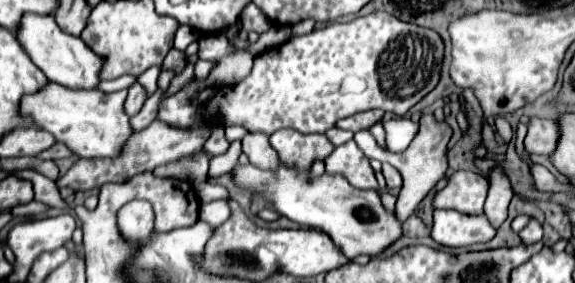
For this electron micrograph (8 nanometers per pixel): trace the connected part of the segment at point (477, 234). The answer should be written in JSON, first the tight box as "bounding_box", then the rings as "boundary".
{"bounding_box":[431,209,495,247],"boundary":[[[437,209],[431,237],[445,247],[467,247],[491,241],[495,237],[495,227],[491,227],[485,215],[463,215],[451,209]]]}

